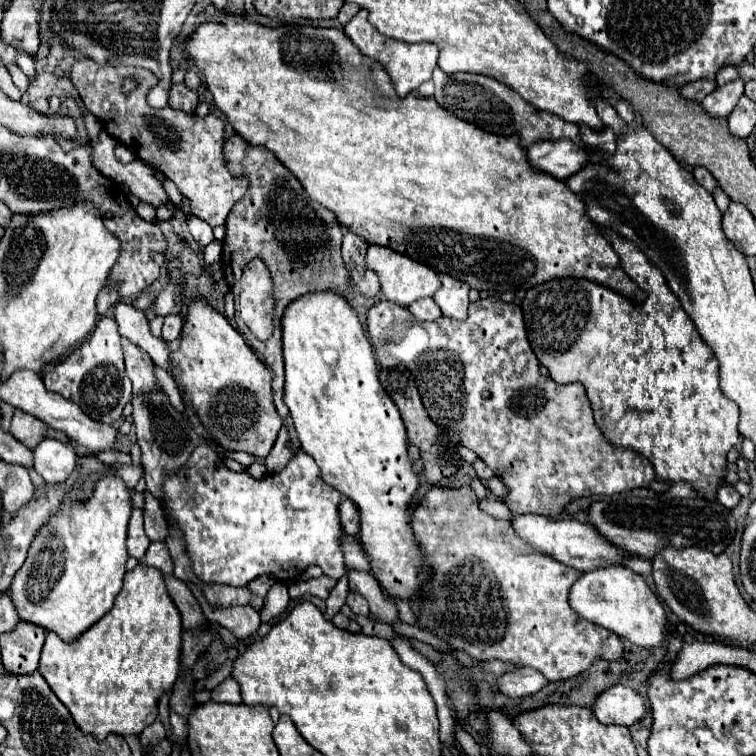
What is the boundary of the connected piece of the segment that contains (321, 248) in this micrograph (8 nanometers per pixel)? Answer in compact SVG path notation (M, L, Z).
M233 135L223 145L225 165L233 175L245 175L249 179L247 193L237 201L227 217L227 235L223 239L223 271L229 283L237 283L243 267L253 257L261 257L273 277L275 287L275 317L273 335L267 341L251 339L251 333L243 333L249 347L267 363L273 371L273 397L281 419L289 417L289 409L283 400L285 383L282 354L281 319L285 307L309 293L309 291L339 291L349 295L349 273L341 259L341 227L335 215L313 201L301 187L301 183L279 163L279 159L265 147L251 147L239 135Z

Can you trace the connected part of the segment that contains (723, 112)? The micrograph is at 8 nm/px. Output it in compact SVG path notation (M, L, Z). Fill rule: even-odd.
M737 77L735 81L723 85L723 87L717 87L711 95L707 95L703 99L703 109L707 109L707 113L711 117L717 117L717 119L727 119L731 115L731 111L735 109L739 97L743 95L743 79Z

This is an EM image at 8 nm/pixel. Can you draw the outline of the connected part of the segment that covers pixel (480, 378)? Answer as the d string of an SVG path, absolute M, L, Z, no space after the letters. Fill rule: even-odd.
M485 297L485 299L479 299L475 303L471 303L469 307L469 317L465 321L455 321L455 319L447 319L447 317L441 317L437 321L431 321L431 323L423 323L423 321L417 321L407 309L399 307L397 303L391 303L391 301L379 301L375 303L369 311L367 311L367 333L369 333L369 341L373 345L373 351L375 351L375 357L379 361L381 367L391 367L391 365L403 365L407 367L415 381L417 381L417 389L419 389L419 395L421 395L421 401L423 401L423 407L427 409L429 417L433 419L433 423L437 427L443 427L445 431L453 433L453 435L459 435L459 441L469 447L471 451L477 453L479 459L485 461L485 465L505 483L507 487L507 495L501 499L511 513L517 513L517 515L523 515L523 513L535 513L535 515L543 515L543 517L549 517L549 519L555 519L561 515L563 507L577 499L577 497L591 497L591 495L615 495L615 493L623 493L623 491L631 491L631 489L637 489L637 487L649 487L653 481L657 481L657 475L655 475L655 469L653 465L643 457L639 455L637 451L633 449L623 449L623 447L615 447L613 443L609 443L605 437L603 437L603 431L599 429L599 425L595 423L595 415L593 415L593 409L589 405L589 399L587 399L587 393L585 393L585 387L581 383L567 383L567 385L559 385L555 383L545 371L541 371L541 363L535 359L535 353L531 351L531 345L527 343L526 327L521 315L521 309L513 303L505 303L497 297ZM487 389L493 389L493 393L489 395Z

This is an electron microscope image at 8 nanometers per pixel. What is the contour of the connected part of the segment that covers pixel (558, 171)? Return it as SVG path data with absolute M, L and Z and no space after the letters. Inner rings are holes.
M567 139L557 143L535 143L527 149L527 157L535 171L547 173L555 179L567 179L567 175L573 175L579 171L579 167L591 161L587 151L581 151Z

